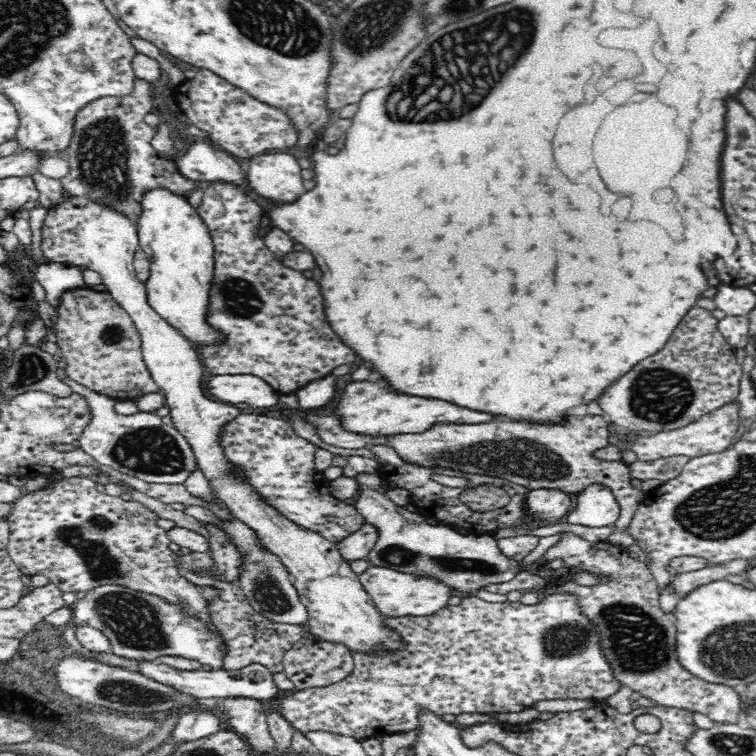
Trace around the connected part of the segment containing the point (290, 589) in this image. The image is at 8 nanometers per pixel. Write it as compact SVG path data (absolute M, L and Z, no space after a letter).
M187 505L185 513L188 516L196 518L196 520L214 523L219 530L226 532L226 535L233 541L235 546L238 546L239 552L241 552L241 578L237 581L240 585L240 590L246 596L249 601L250 607L258 612L266 619L278 623L286 624L301 624L305 625L308 620L307 609L304 604L299 600L296 587L293 585L290 573L284 565L282 565L282 559L278 557L278 554L272 554L258 539L258 536L251 530L247 524L244 524L237 518L232 520L226 520L226 522L219 522L219 518L211 510L202 508L201 506Z

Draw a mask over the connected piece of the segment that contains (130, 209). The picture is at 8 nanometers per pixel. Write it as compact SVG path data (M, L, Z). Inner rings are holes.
M137 79L131 94L97 98L76 114L74 134L66 150L69 172L61 178L67 197L86 197L101 202L137 223L146 192L166 189L186 198L199 190L195 181L180 174L176 162L164 160L164 155L151 145L157 132L144 122L145 116L154 111L150 86L146 80Z

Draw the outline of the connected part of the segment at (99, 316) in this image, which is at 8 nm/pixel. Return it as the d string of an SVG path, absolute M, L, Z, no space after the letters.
M89 287L68 290L56 308L58 319L54 328L58 357L65 358L66 376L86 388L117 401L136 400L158 392L159 386L145 365L141 338L130 315L108 292Z

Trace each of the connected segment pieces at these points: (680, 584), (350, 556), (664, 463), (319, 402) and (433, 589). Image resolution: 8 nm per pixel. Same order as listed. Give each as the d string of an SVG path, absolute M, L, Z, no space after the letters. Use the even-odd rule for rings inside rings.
M732 560L718 565L710 565L707 568L688 573L678 573L676 576L669 576L670 583L678 594L679 600L682 600L688 592L694 590L694 587L718 580L724 579L728 574L745 574L750 566L748 560Z
M363 524L360 530L347 536L344 541L336 543L336 547L345 562L367 559L379 538L378 530L371 524Z
M680 455L650 460L650 462L637 460L629 464L630 476L642 481L652 479L667 481L676 478L689 459L688 456Z
M330 373L296 390L299 407L306 412L320 412L330 406L336 398L336 377L337 374Z
M370 566L366 572L359 575L359 581L363 584L365 592L372 597L374 604L381 614L387 617L425 617L435 614L438 610L448 607L448 600L454 595L450 586L434 577L422 577L414 574L404 574L391 570Z

